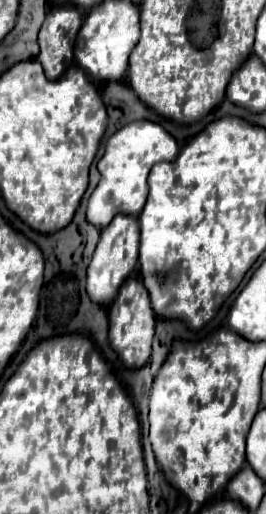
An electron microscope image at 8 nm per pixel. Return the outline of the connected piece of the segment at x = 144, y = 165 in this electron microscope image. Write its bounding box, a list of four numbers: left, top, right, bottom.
[87,119,179,229]

